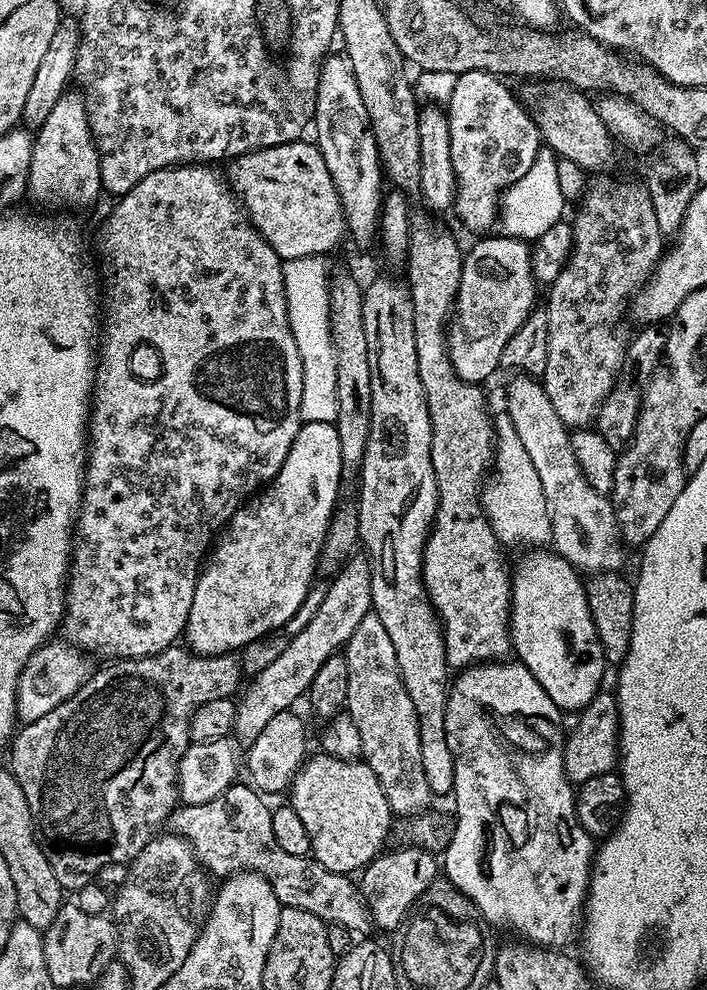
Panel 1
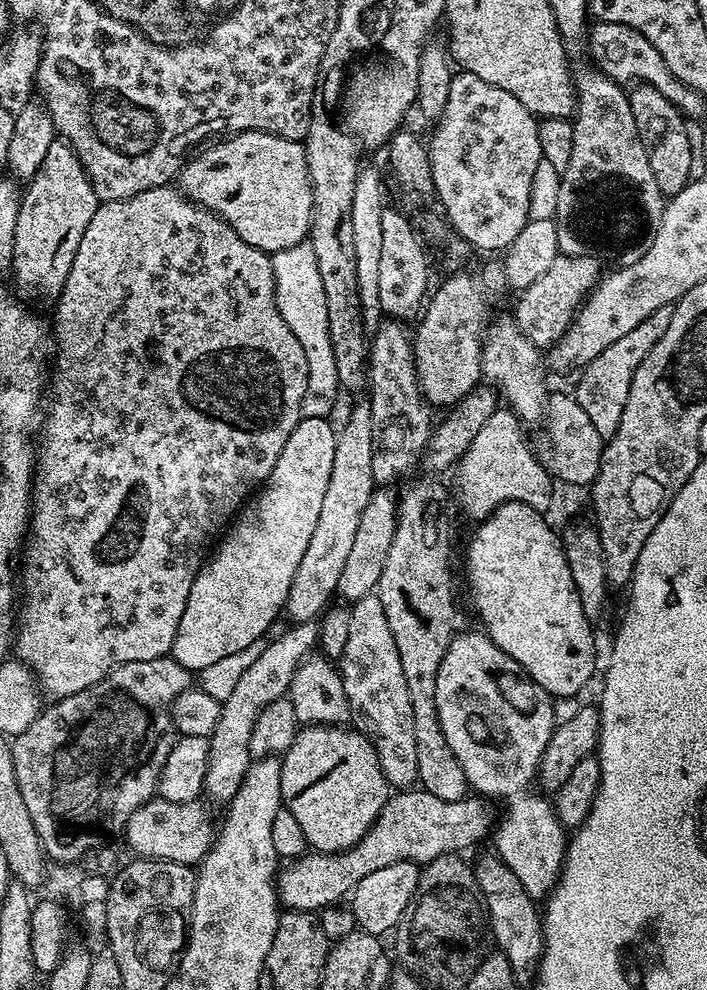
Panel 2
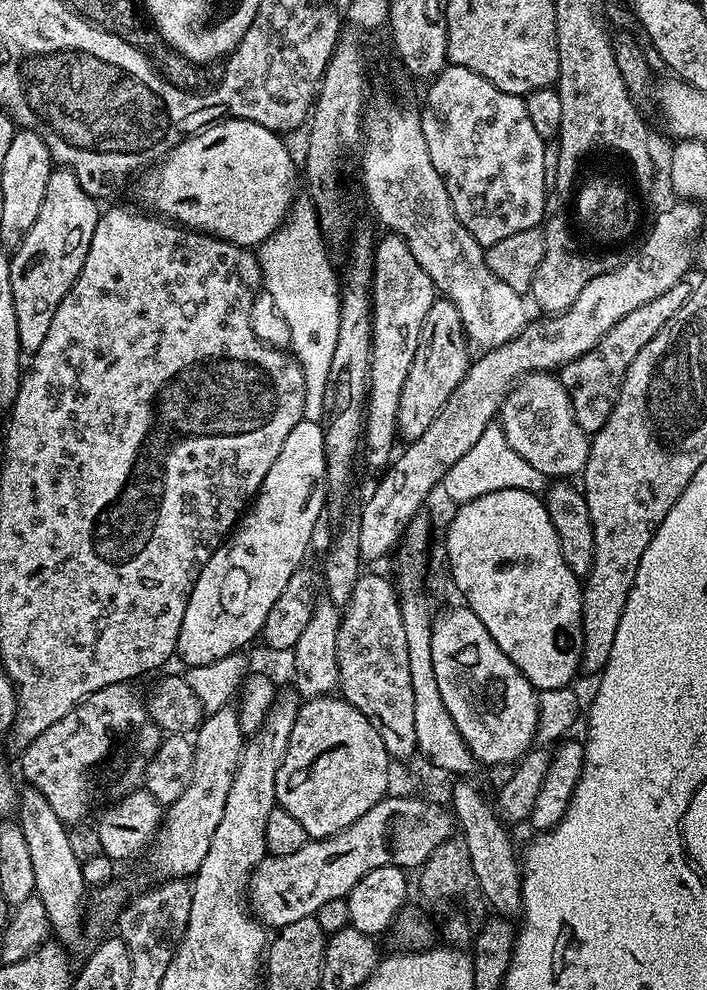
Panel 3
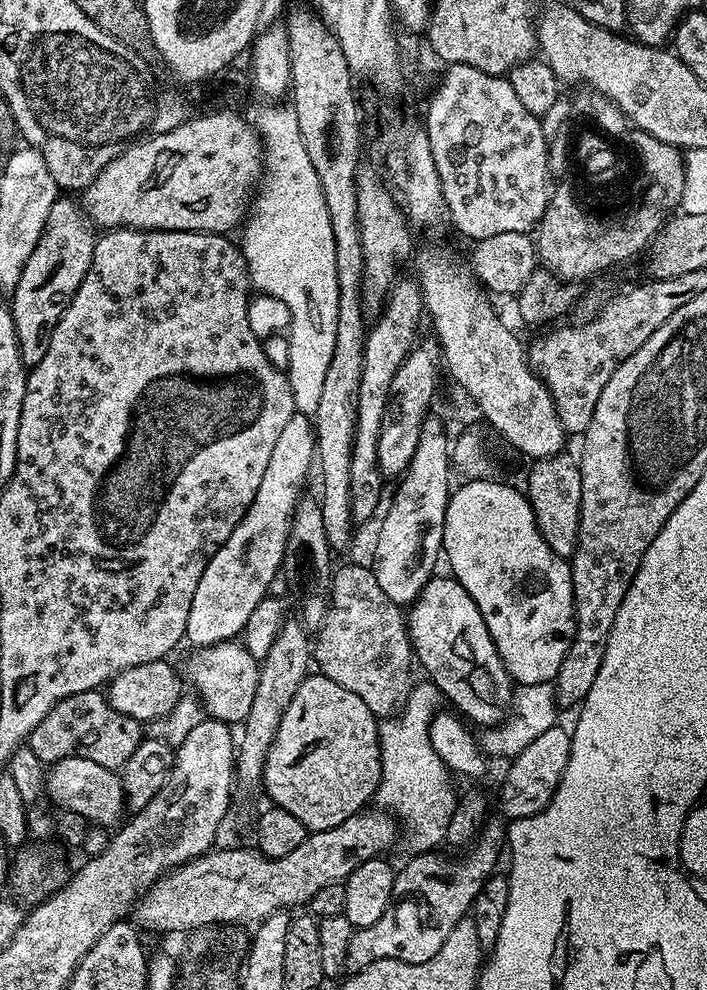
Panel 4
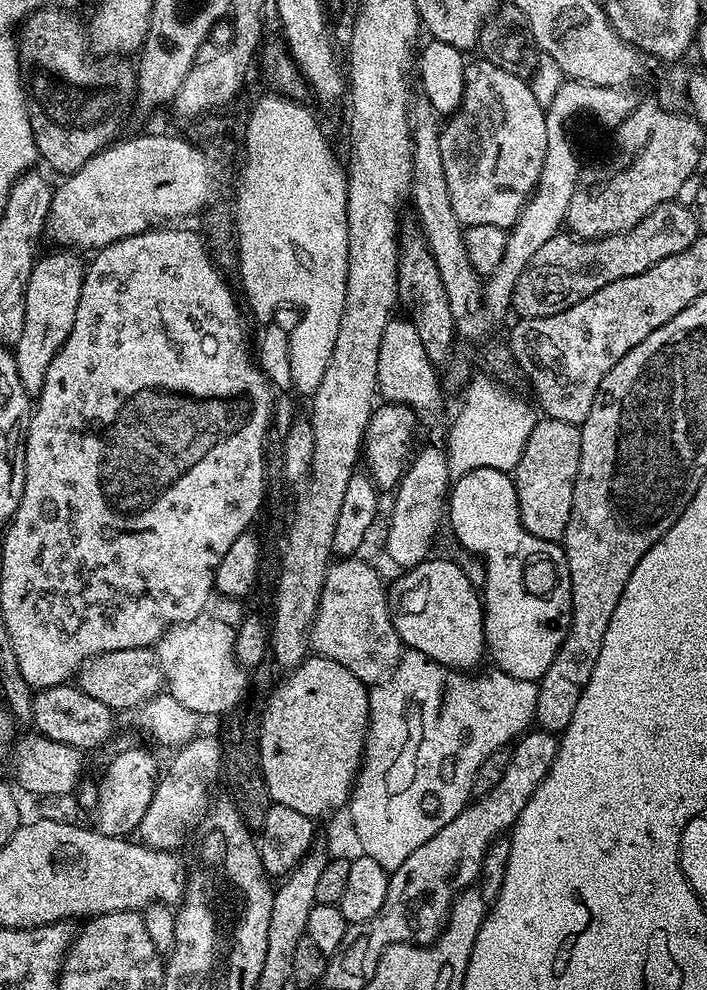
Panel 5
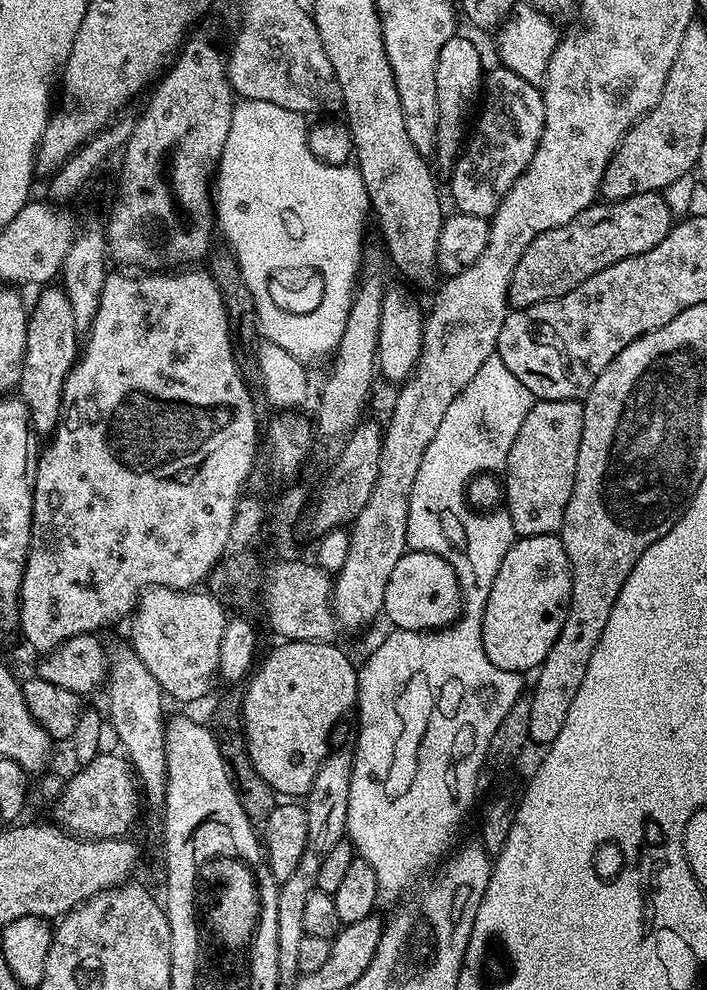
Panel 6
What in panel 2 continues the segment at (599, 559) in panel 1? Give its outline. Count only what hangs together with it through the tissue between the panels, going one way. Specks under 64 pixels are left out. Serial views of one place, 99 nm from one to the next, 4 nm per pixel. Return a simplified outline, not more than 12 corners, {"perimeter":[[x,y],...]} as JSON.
{"perimeter":[[515,319],[489,323],[480,371],[525,425],[543,421],[542,352]]}

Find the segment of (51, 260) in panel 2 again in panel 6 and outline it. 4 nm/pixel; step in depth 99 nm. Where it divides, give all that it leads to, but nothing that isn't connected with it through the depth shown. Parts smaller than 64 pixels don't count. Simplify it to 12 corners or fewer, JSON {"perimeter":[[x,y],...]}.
{"perimeter":[[63,287],[28,314],[18,396],[33,432],[48,438],[78,359]]}

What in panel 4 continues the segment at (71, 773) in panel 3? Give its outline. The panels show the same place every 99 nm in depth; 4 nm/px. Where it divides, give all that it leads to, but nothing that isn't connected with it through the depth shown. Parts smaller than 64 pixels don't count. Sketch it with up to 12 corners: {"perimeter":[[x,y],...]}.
{"perimeter":[[97,690],[58,701],[26,744],[44,766],[120,770],[141,721]]}

